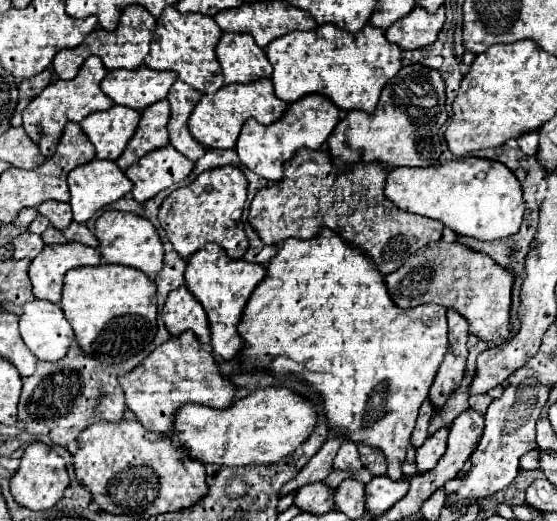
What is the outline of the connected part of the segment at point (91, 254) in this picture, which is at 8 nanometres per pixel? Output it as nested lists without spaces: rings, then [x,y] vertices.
[[[69,242],[69,244],[45,246],[43,252],[29,266],[33,294],[35,298],[59,304],[63,276],[67,274],[67,270],[79,266],[99,266],[99,264],[101,264],[101,252],[85,244]]]

